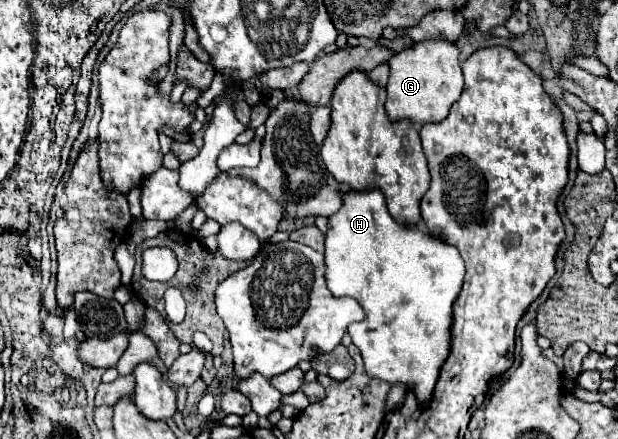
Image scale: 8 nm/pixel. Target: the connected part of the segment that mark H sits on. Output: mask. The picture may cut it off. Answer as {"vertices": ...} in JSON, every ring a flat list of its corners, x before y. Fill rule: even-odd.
{"vertices":[[348,191,342,209,330,217,330,231,326,233,326,281,328,289,336,295,354,297,366,313,366,319,352,323,348,333,352,343,360,349,366,373,382,379,390,385,406,385,426,407,432,397,440,367,450,355,450,327,452,327,452,305,458,297,464,279,464,261,460,253,418,227,400,225,392,219,386,209,384,195,376,191]]}

